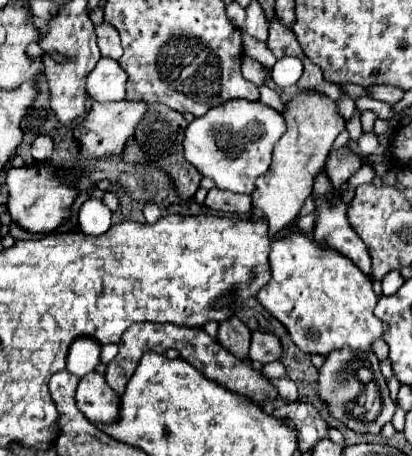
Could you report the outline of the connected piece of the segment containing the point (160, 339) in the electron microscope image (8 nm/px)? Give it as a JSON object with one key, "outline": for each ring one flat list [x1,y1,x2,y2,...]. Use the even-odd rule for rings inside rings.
{"outline":[[134,323,130,329,124,331,120,343,118,343,120,351,118,355,106,365,106,383,118,393,122,395,128,379,132,377,140,355,154,351,154,353,166,353,168,349,176,349,180,353,180,357,184,361,188,361,192,367,196,367,206,379,226,387,228,391,234,391,238,395,246,395,250,399,254,399,256,403,268,403,274,401,278,397,276,389,270,385,270,381,252,367,250,359,238,359,234,357,230,351,226,351,216,339,212,339,204,329,200,327,174,327,174,325,160,325,160,323]]}

